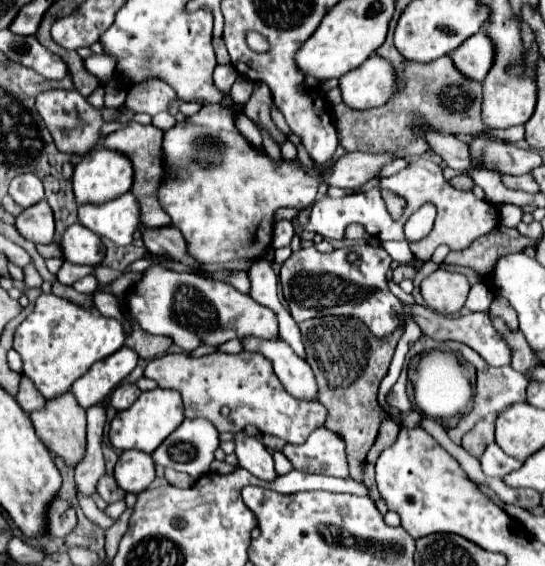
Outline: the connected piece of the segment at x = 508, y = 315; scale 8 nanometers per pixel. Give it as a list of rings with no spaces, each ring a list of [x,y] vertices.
[[[494,297],[492,305],[490,305],[490,313],[492,315],[498,315],[502,317],[510,329],[518,329],[518,319],[516,319],[516,313],[512,309],[512,305],[504,299],[504,297]]]

